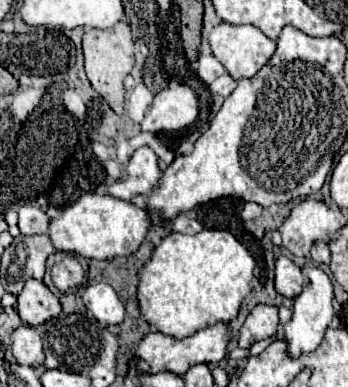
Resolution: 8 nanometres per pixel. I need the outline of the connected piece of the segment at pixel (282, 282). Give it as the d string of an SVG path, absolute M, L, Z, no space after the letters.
M279 257L275 263L275 289L287 299L295 299L303 289L301 269L289 257Z

